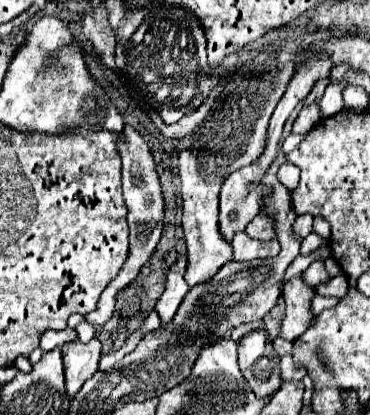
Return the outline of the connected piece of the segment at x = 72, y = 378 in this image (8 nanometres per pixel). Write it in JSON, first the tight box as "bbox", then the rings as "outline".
{"bbox":[62,338,100,398],"outline":[[[94,338],[88,344],[80,340],[68,342],[62,346],[62,360],[64,360],[64,376],[66,376],[66,394],[72,398],[82,384],[94,376],[98,370],[100,358],[100,340]]]}

